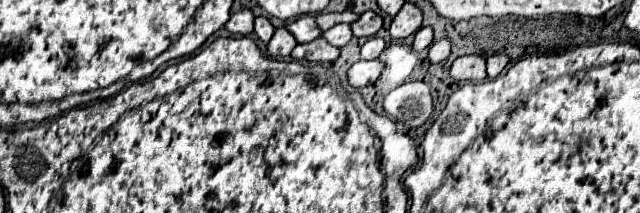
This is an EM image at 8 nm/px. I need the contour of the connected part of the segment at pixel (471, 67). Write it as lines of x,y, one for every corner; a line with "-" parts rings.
459,56
451,66
451,78
453,80
465,80
465,82
481,82
487,78
485,72
485,58
483,56

